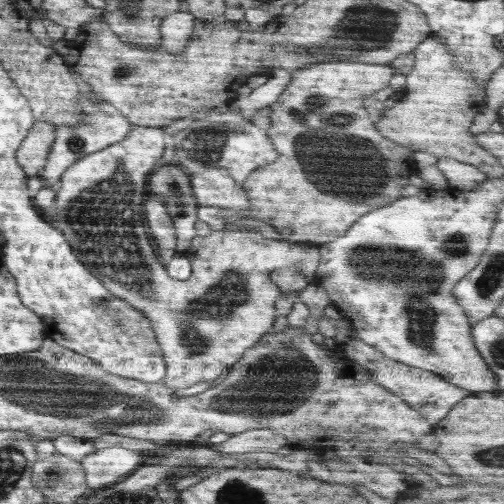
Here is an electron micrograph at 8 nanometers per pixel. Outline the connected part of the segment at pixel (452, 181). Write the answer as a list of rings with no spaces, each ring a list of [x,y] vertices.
[[[438,156],[438,162],[435,166],[440,169],[440,172],[444,172],[444,178],[448,178],[449,188],[456,187],[468,191],[476,188],[478,184],[488,178],[486,172],[482,172],[476,164],[466,164],[451,158],[440,158]]]

